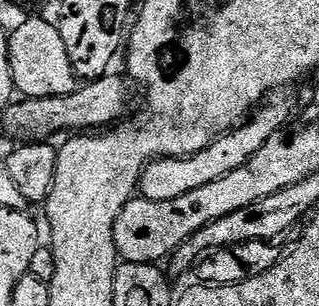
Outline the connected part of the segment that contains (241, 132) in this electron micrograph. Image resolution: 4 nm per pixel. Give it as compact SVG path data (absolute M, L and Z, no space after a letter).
M266 103L261 106L245 123L233 129L231 133L225 133L220 139L204 151L200 151L191 157L164 157L160 161L151 161L142 178L138 180L138 188L141 196L148 199L180 199L180 195L188 195L188 191L196 191L196 187L204 187L204 183L212 183L212 179L220 179L236 167L245 165L250 161L260 147L272 134L287 124L286 109L282 105L270 105Z

